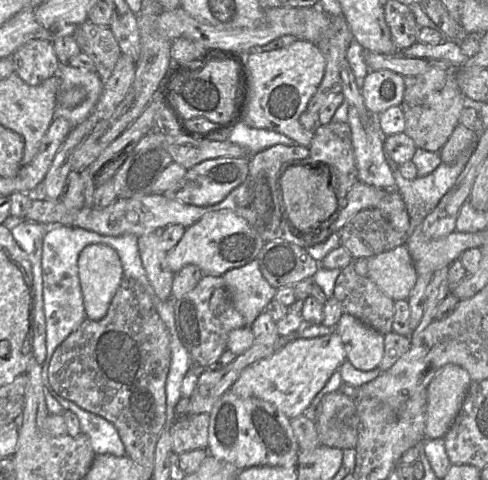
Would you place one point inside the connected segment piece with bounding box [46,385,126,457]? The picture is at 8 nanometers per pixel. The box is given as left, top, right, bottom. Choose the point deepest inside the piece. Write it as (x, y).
(104, 438)

